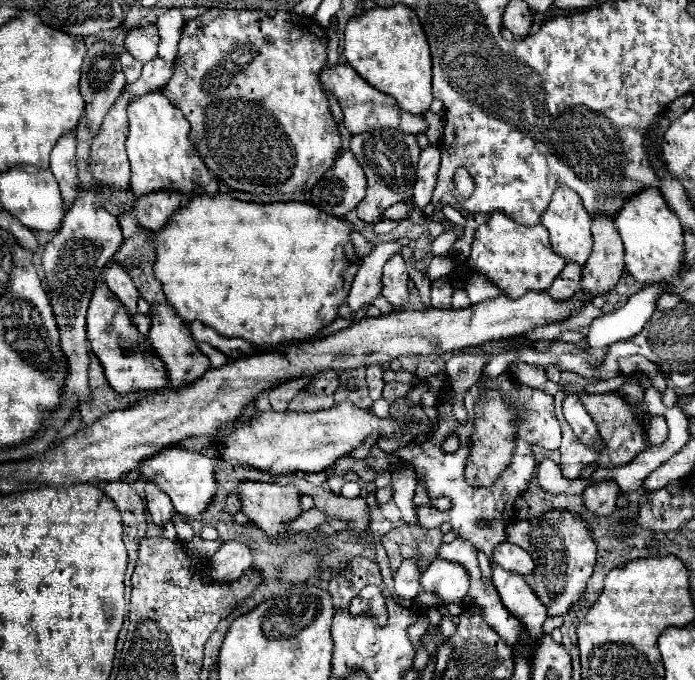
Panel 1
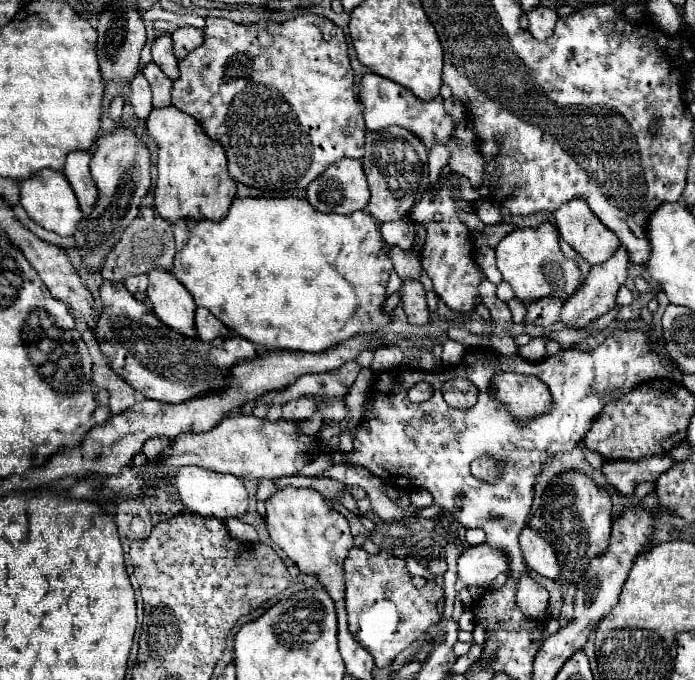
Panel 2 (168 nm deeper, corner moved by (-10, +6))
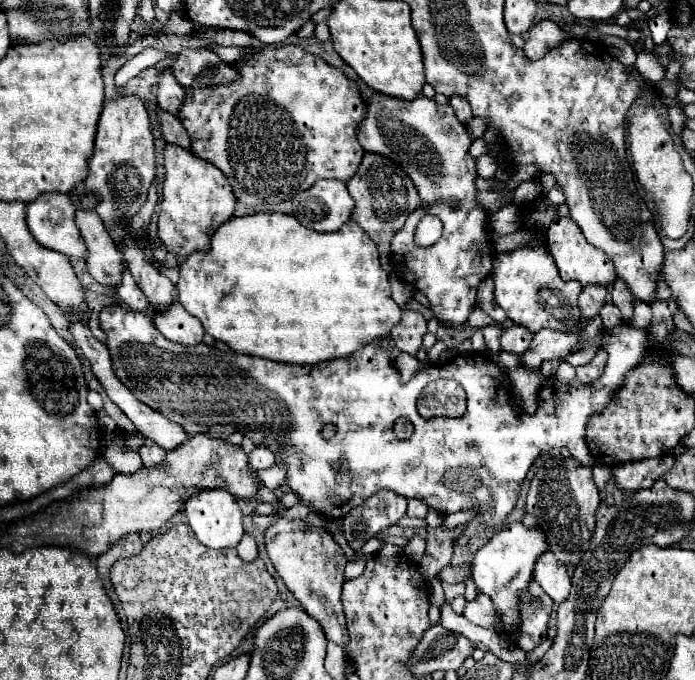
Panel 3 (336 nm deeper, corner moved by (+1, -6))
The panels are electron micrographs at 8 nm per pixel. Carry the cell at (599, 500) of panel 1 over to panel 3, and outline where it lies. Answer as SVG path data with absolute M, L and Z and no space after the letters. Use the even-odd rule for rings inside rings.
M665 454L663 458L649 458L649 460L639 460L639 462L629 462L629 464L619 464L611 468L613 480L621 490L631 490L637 492L641 488L649 488L653 482L657 482L669 468L673 468L675 456Z

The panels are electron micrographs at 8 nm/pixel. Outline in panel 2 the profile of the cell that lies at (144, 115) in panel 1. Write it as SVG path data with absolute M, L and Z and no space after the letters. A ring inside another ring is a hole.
M174 106L150 112L148 134L158 144L158 184L154 194L158 214L170 224L178 220L220 222L236 198L236 182L228 174L224 148L208 140L200 124Z

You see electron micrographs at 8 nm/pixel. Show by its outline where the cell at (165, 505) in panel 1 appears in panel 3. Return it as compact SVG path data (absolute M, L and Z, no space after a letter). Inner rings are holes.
M145 440L145 444L139 448L139 454L141 454L143 466L155 466L157 462L165 460L165 450L151 440Z

